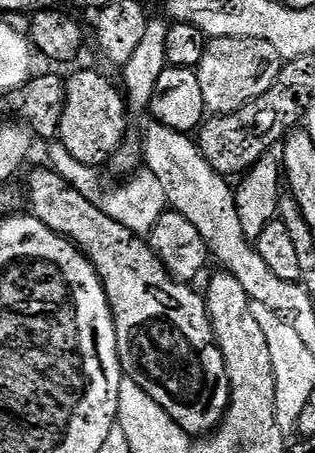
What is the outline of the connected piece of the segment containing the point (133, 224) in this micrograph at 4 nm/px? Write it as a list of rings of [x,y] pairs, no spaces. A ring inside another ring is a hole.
[[[59,143],[53,145],[53,149],[48,153],[49,159],[52,160],[49,162],[51,168],[55,169],[58,175],[62,175],[62,179],[66,179],[78,191],[82,191],[82,195],[86,195],[86,199],[90,199],[103,213],[110,215],[110,219],[122,223],[122,227],[141,235],[151,234],[160,216],[169,208],[166,190],[163,189],[158,175],[154,175],[144,167],[131,174],[127,179],[121,180],[124,182],[117,189],[104,193],[104,185],[100,182],[101,170],[99,168],[78,163],[78,159],[74,159],[74,155],[70,155],[70,151],[66,151],[64,145]]]

